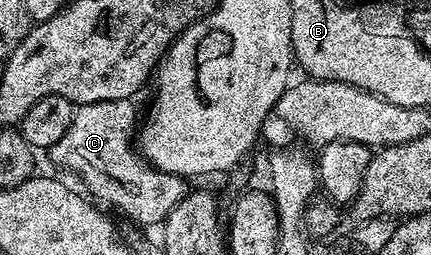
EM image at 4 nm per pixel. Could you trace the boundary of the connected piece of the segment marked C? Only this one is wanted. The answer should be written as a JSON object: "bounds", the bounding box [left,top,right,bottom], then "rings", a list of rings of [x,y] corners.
{"bounds":[49,98,189,227],"rings":[[[126,98],[78,107],[69,132],[51,146],[49,157],[83,178],[84,184],[100,198],[100,203],[116,206],[125,217],[136,222],[132,222],[136,227],[158,227],[189,193],[189,186],[179,175],[161,172],[137,153],[133,145],[137,138],[135,104]]]}

